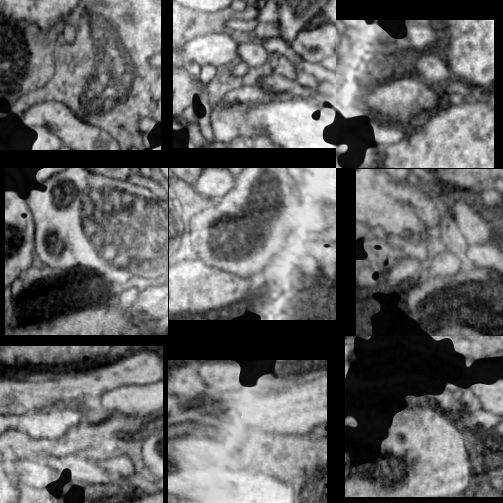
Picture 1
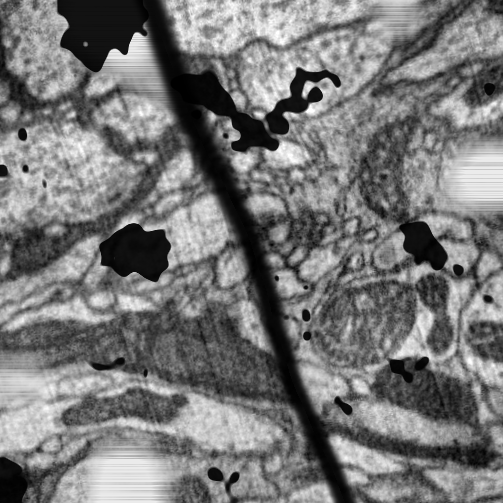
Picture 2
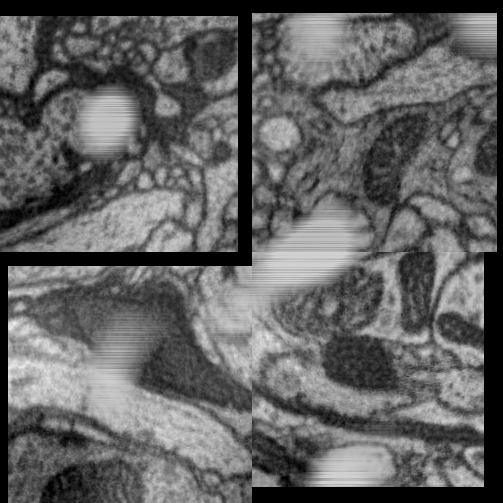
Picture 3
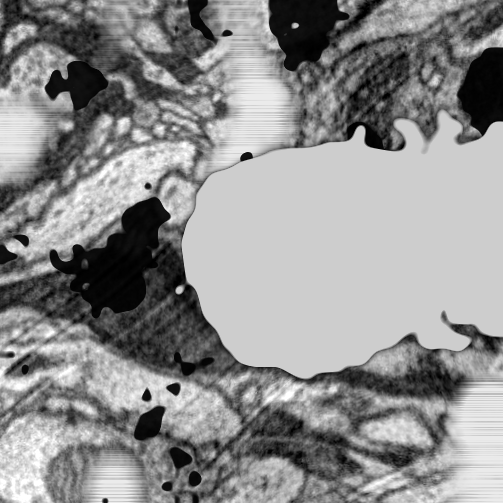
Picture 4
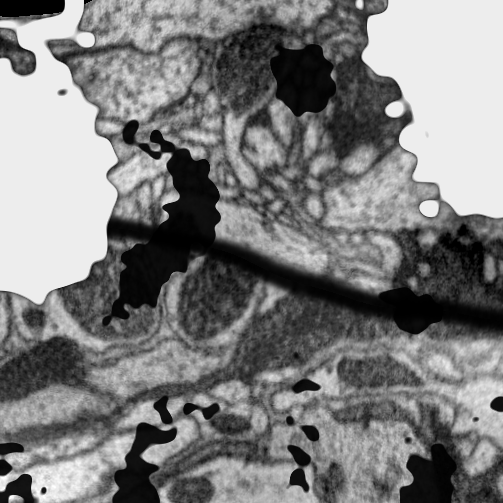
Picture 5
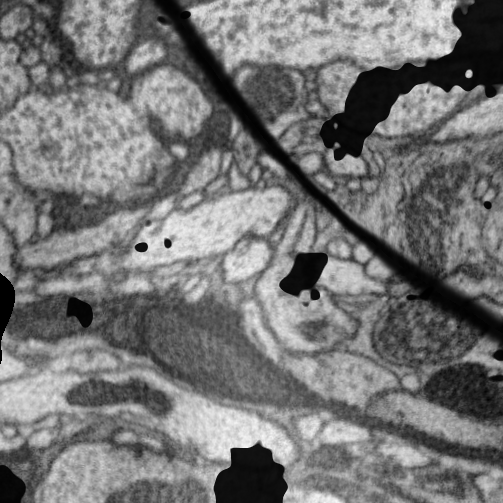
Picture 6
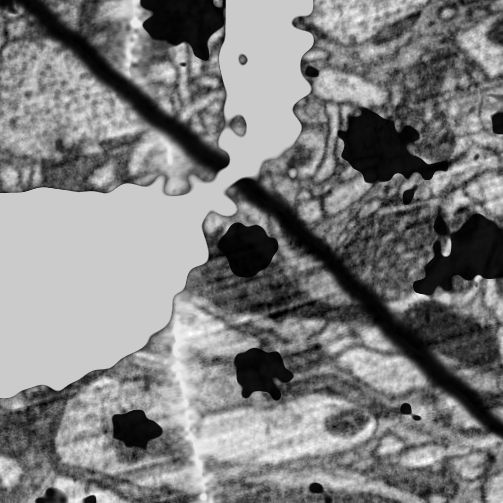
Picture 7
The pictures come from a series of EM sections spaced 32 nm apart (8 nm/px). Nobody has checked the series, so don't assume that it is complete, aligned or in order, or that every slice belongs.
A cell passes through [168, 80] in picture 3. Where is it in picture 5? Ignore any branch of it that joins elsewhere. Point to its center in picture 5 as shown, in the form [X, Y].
[281, 116]

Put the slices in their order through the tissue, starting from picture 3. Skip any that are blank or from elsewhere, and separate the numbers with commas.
3, 4, 6, 2, 1, 7, 5

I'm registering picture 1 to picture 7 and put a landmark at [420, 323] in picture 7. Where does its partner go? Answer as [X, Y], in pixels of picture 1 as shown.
[89, 288]

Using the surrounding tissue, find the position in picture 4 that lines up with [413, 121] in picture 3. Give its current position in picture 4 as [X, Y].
[395, 57]

